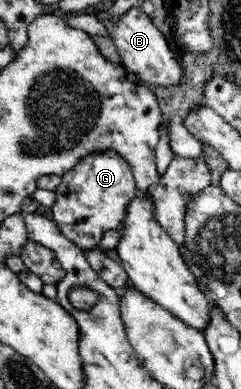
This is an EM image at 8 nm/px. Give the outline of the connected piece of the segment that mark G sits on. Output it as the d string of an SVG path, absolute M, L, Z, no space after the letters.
M87 155L61 176L61 183L55 190L57 200L46 213L56 222L60 233L81 251L91 251L97 248L104 232L121 227L131 200L138 196L137 189L134 174L121 156Z

